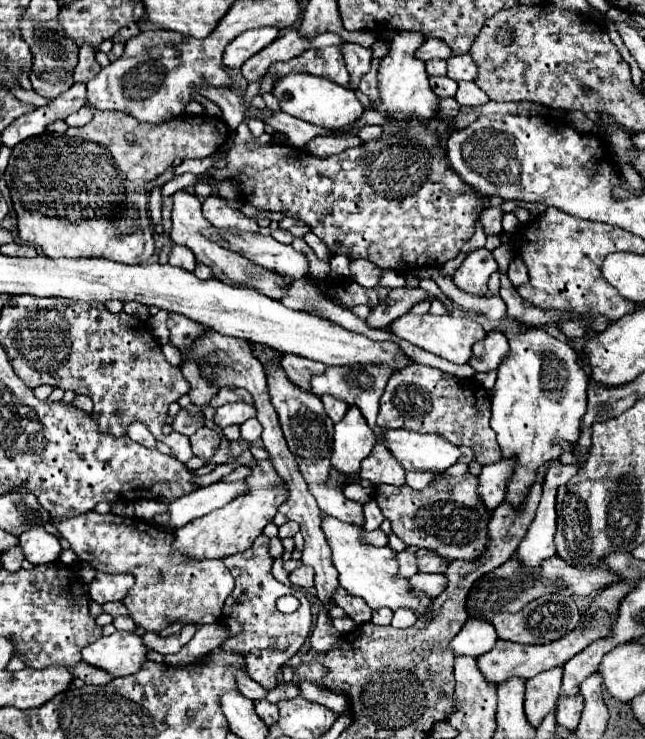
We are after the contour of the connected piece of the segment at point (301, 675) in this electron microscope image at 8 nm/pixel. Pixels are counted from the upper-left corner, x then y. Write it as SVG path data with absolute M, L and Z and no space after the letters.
M320 661L300 663L300 667L294 669L294 679L296 679L298 683L310 681L310 683L314 683L318 689L322 689L322 691L326 691L326 687L320 683L324 675L326 675L326 667L324 667Z

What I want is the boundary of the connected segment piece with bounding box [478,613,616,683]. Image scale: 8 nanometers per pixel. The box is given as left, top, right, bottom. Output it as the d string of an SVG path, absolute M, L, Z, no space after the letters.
M598 613L598 617L594 617L594 621L590 621L590 625L580 621L578 627L572 629L566 637L560 637L558 641L552 641L552 643L546 643L546 645L520 645L520 643L498 639L498 643L494 645L492 651L478 657L478 667L484 673L484 677L492 683L500 683L500 681L506 681L510 677L530 679L530 677L542 673L542 671L546 671L546 669L552 669L552 667L560 665L560 663L564 665L576 653L586 649L586 645L590 645L592 641L610 635L614 623L616 623L616 617L606 617L606 613Z

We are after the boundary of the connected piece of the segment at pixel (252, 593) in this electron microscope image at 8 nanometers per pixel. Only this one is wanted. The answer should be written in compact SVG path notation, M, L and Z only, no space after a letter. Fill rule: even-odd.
M260 535L254 545L242 553L234 553L230 557L224 557L222 563L230 569L236 581L236 589L226 599L222 615L218 623L228 631L226 641L220 645L220 649L228 653L238 653L246 661L248 675L260 683L266 691L272 691L278 681L276 673L286 661L304 645L304 641L310 635L312 627L312 613L310 613L310 601L300 589L292 589L282 585L272 575L272 557L268 555L268 537ZM282 595L294 595L300 599L300 609L296 613L280 613L276 607L276 601Z

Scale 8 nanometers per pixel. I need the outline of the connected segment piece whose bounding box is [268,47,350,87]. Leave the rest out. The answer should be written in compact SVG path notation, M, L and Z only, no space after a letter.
M338 47L308 49L302 55L284 63L278 61L276 65L270 65L268 69L268 75L274 79L274 83L290 73L310 73L310 75L330 79L342 87L350 85L350 73L346 69L346 61Z

